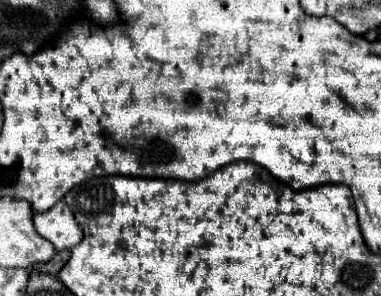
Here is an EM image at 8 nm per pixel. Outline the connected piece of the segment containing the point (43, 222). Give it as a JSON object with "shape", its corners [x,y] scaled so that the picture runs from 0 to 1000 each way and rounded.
{"shape":[[[165,676],[144,689],[144,703],[92,723],[87,750],[92,750],[92,777],[113,804],[123,804],[155,851],[186,845],[218,804],[218,777],[207,770],[202,743],[192,736],[192,716],[176,703]]]}

